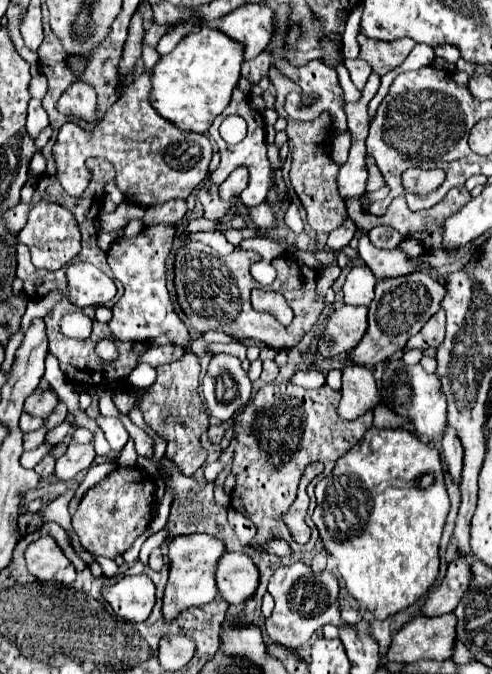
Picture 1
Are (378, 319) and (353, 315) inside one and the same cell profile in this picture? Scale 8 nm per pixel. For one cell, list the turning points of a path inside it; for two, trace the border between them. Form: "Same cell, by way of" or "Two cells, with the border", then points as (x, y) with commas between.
Two cells, with the border (349, 352), (353, 348), (355, 348), (357, 344), (359, 344), (361, 338), (363, 338), (364, 336), (364, 333), (367, 331), (368, 307)

